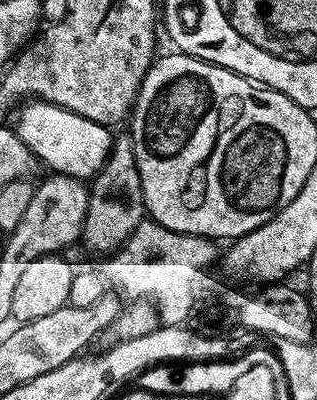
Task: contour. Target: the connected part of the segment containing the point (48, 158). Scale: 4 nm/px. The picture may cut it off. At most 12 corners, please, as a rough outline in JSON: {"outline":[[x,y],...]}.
{"outline":[[43,100],[16,131],[53,173],[90,180],[112,150],[109,127]]}

